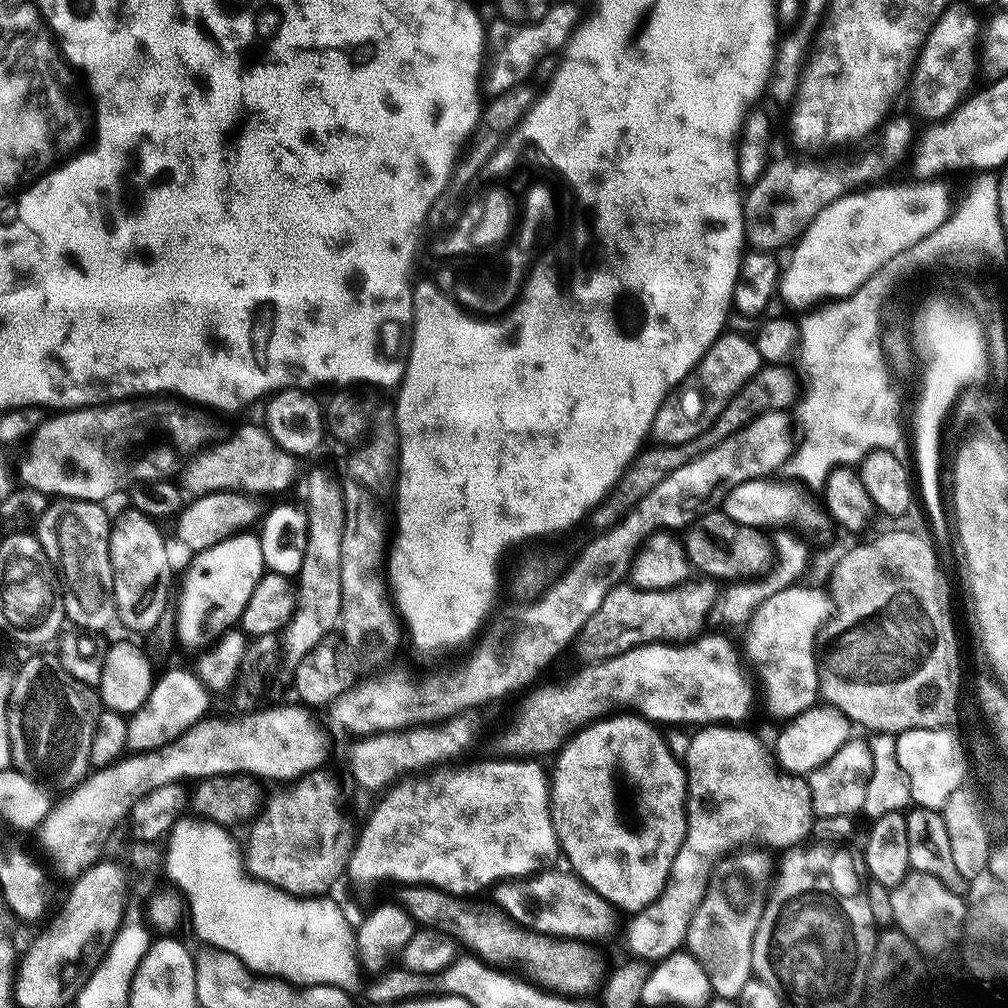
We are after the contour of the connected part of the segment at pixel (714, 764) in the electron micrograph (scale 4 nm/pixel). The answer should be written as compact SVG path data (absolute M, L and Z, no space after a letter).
M721 722L718 724L697 727L695 731L689 735L689 746L682 755L684 771L688 774L688 821L686 822L686 838L678 850L678 854L674 854L674 862L670 866L670 874L666 878L662 892L654 898L654 902L650 902L650 906L646 906L641 912L635 913L635 915L629 919L632 921L628 924L628 948L632 951L629 953L632 953L635 957L663 958L670 955L671 952L677 951L677 949L684 944L684 938L686 936L686 930L690 924L690 918L694 914L696 907L702 902L704 891L708 885L708 876L712 872L713 866L716 865L717 860L721 860L724 856L737 851L741 846L755 845L752 844L755 840L760 844L769 844L772 848L787 850L809 839L808 831L812 828L814 813L812 810L812 791L808 789L807 779L805 779L803 775L795 772L782 770L780 764L774 759L769 745L767 748L754 733L747 732L746 729L740 727L744 726L733 726L731 723Z

